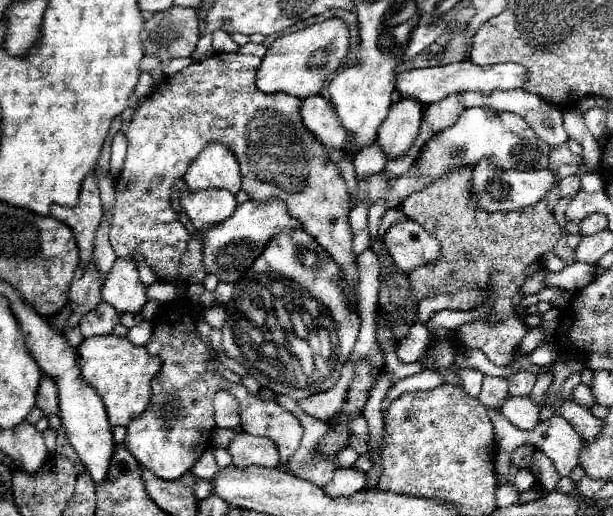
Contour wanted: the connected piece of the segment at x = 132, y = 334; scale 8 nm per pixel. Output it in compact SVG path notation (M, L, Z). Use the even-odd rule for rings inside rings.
M142 320L140 324L136 324L134 328L130 328L130 330L128 330L126 338L128 338L128 340L132 340L136 346L144 346L144 344L148 342L150 334L152 334L152 324L150 324L148 320Z

